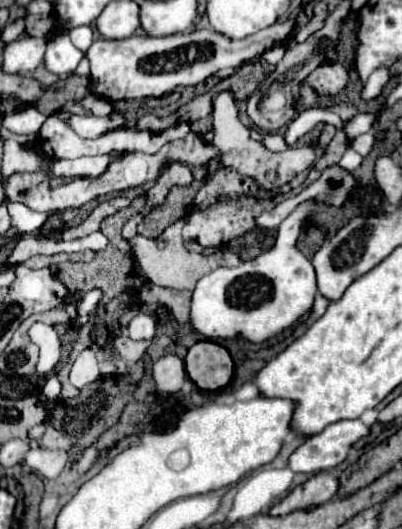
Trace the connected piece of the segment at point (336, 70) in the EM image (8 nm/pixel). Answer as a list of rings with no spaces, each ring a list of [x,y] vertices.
[[[323,64],[313,74],[309,74],[307,82],[317,90],[317,94],[337,94],[341,92],[347,82],[347,70],[341,64]]]

